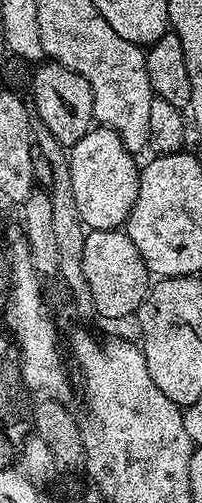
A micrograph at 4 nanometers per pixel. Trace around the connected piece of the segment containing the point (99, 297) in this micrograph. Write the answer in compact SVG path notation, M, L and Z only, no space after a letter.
M92 229L84 239L84 279L88 279L88 291L92 291L94 313L110 321L133 318L144 303L152 284L150 269L140 259L136 243L122 229Z

